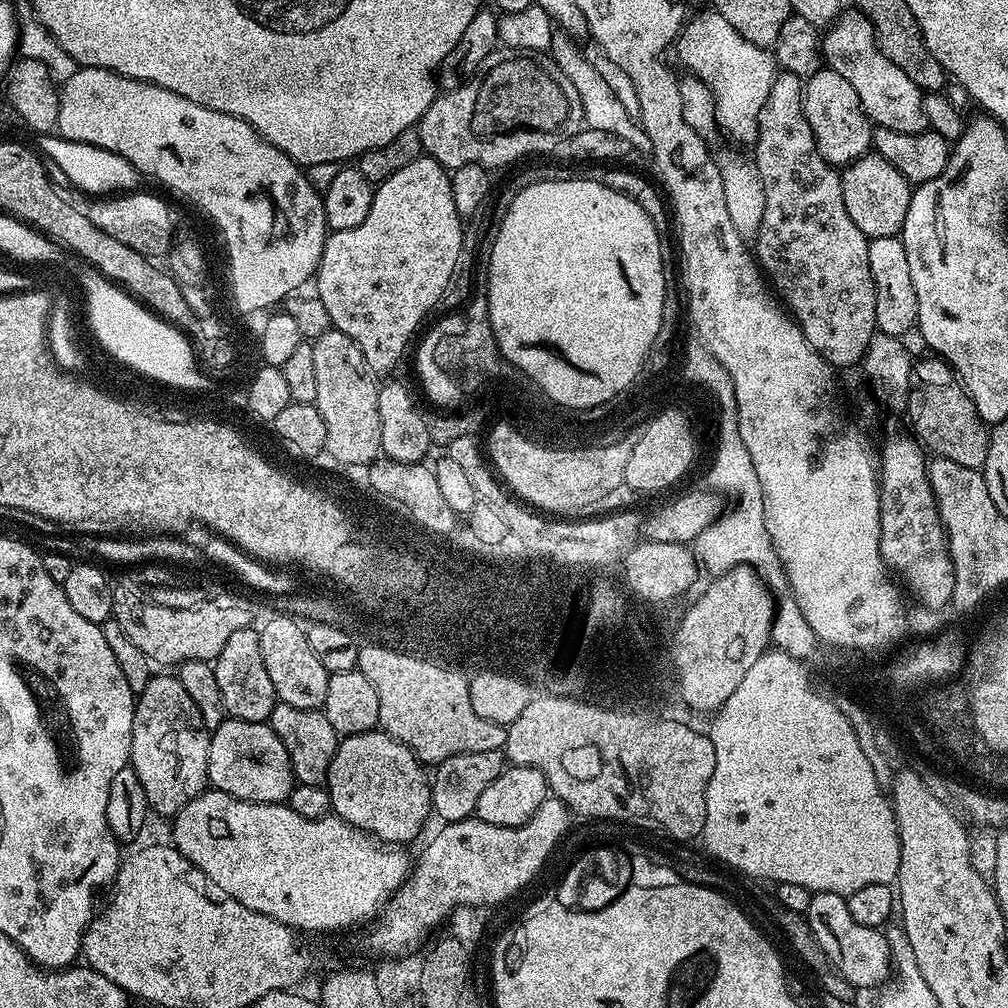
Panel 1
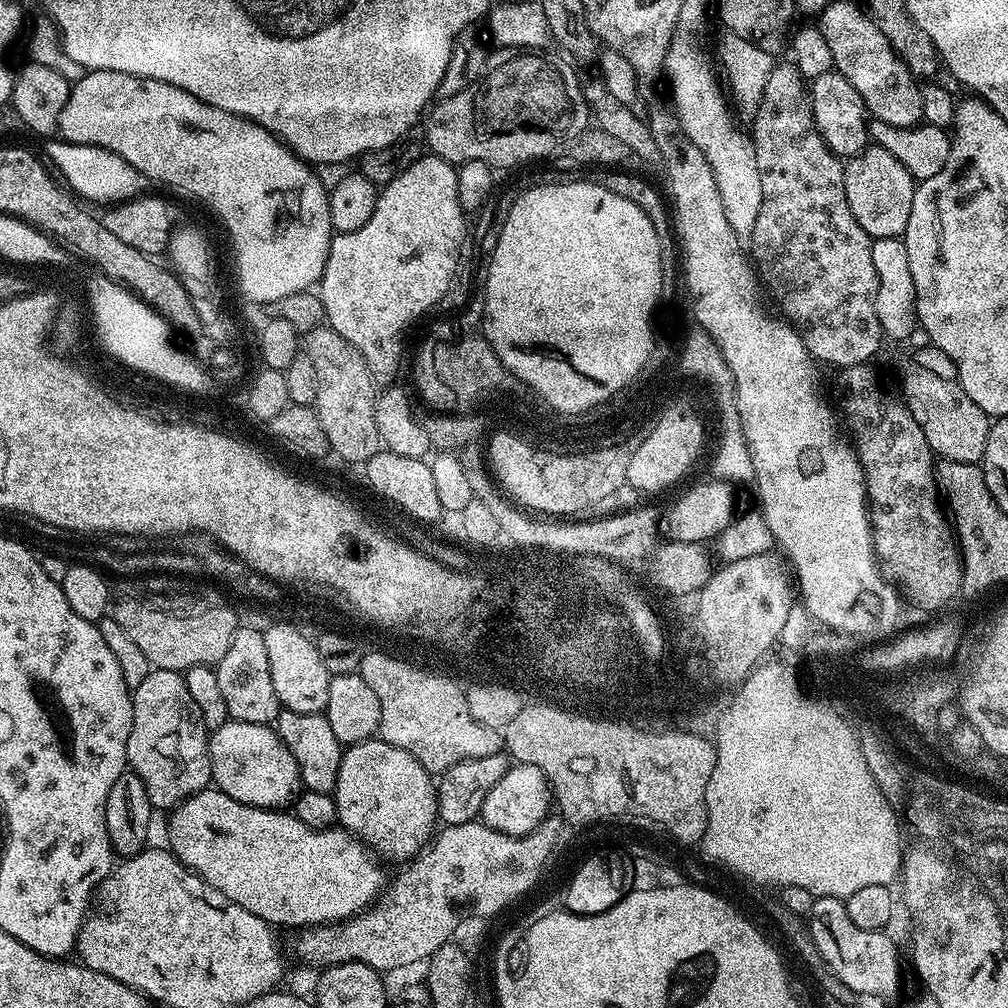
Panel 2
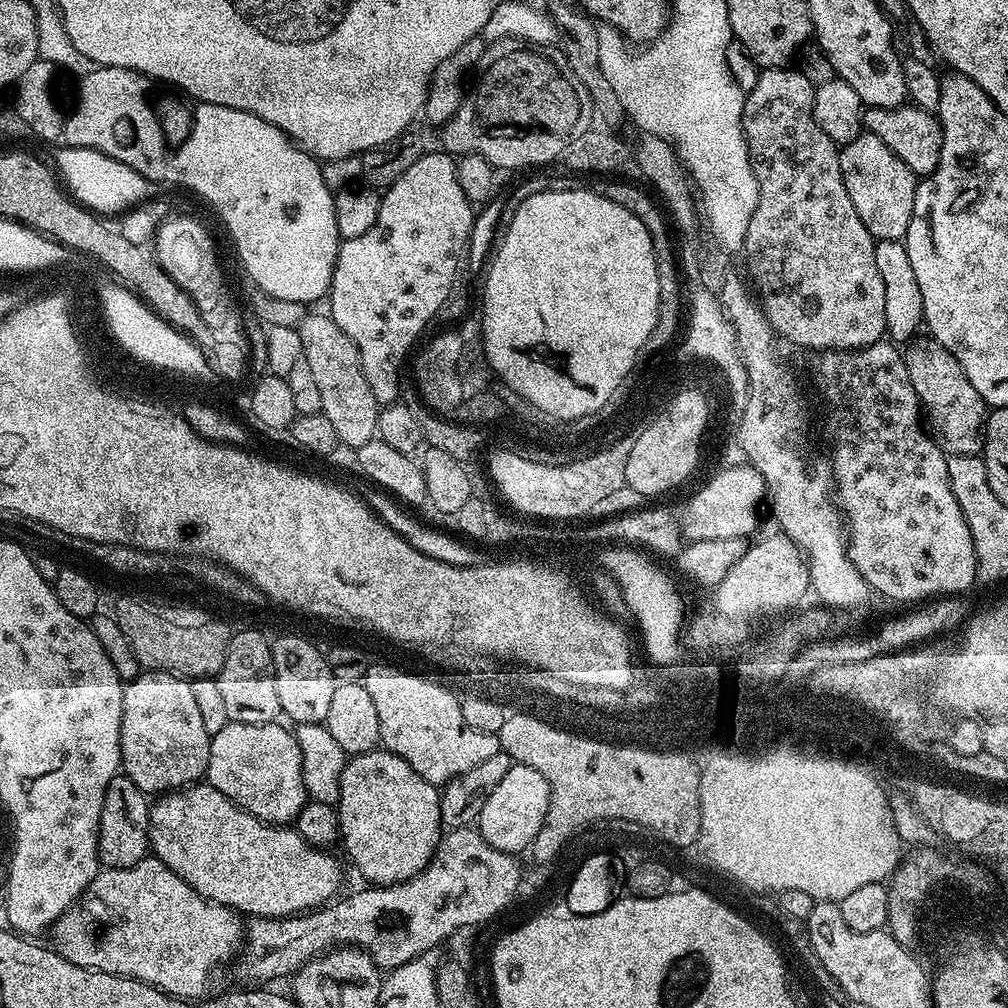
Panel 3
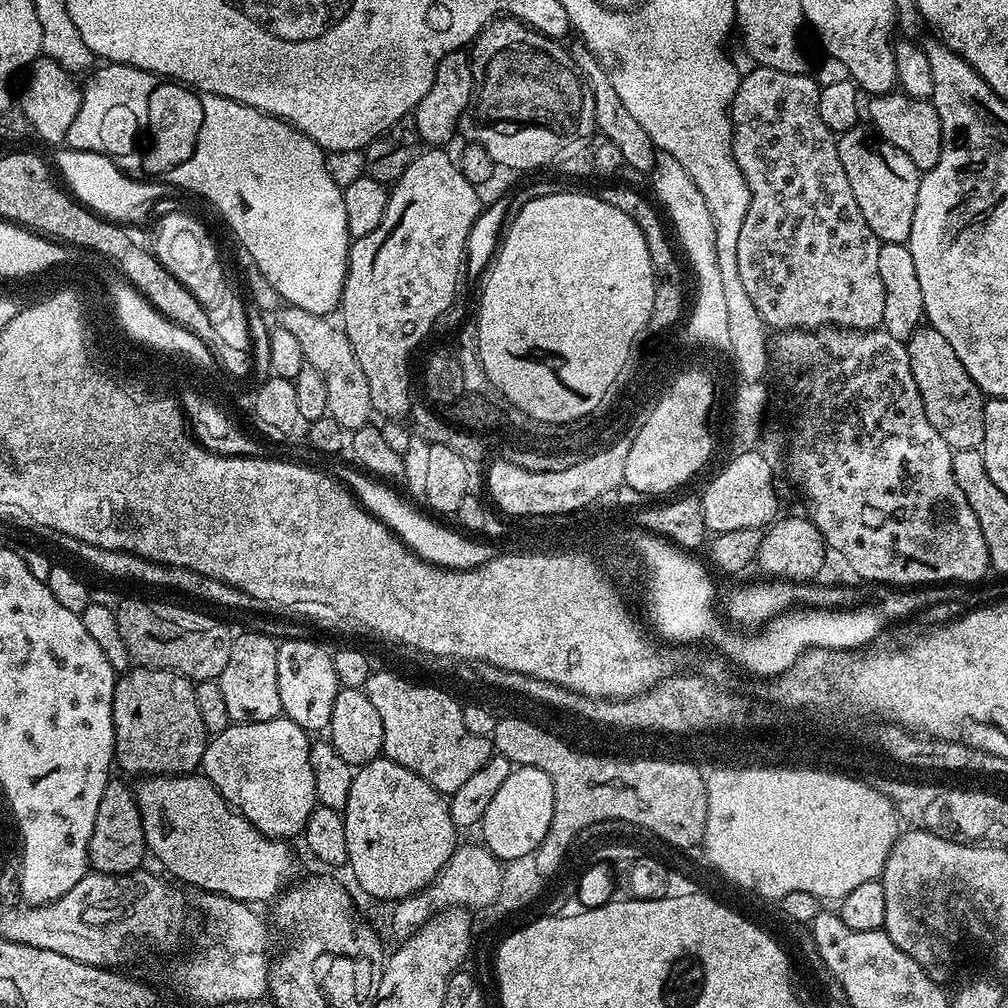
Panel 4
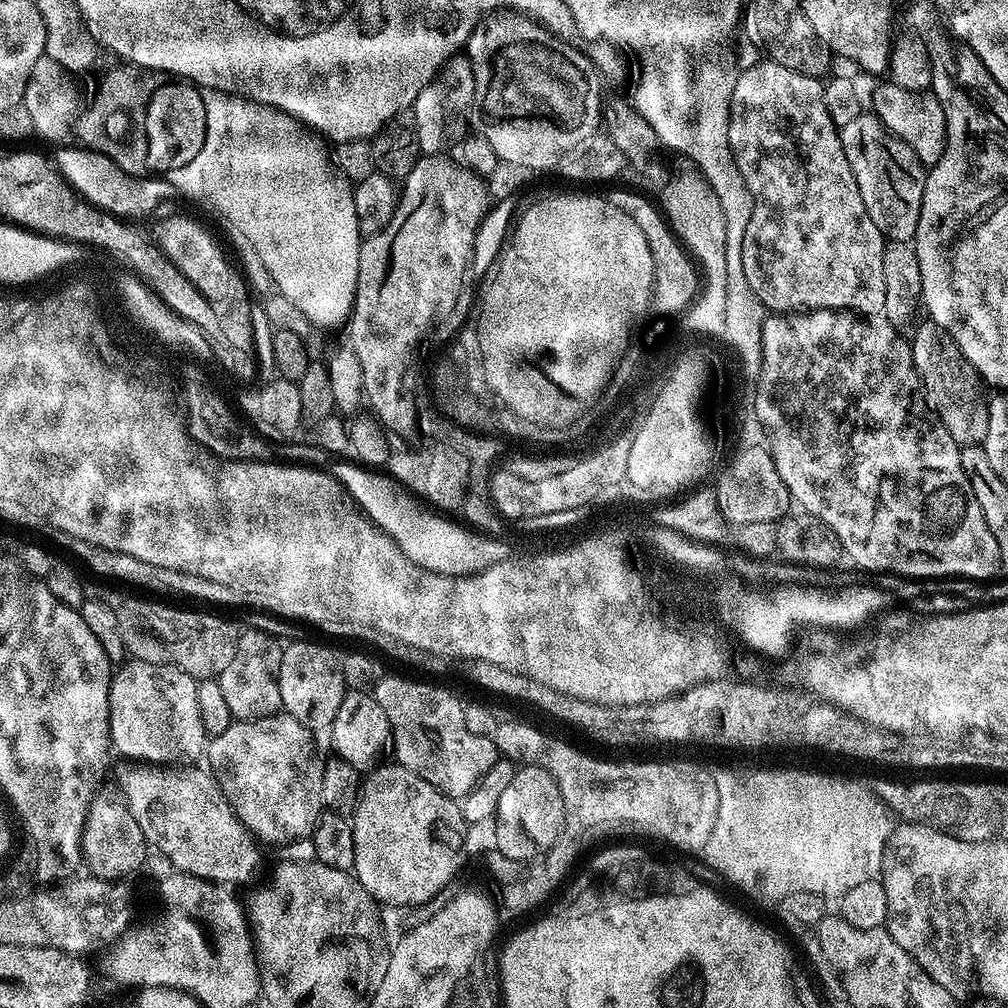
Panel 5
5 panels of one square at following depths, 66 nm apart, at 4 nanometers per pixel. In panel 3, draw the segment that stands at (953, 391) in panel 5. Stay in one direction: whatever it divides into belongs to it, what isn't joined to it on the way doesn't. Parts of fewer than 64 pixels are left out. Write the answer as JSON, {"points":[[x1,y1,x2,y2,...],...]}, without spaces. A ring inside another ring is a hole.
{"points":[[916,338,903,349,914,394,920,400,926,428,936,444,948,456,974,456,984,446,984,422,986,405,970,386,965,371,954,354,950,354,937,340]]}

